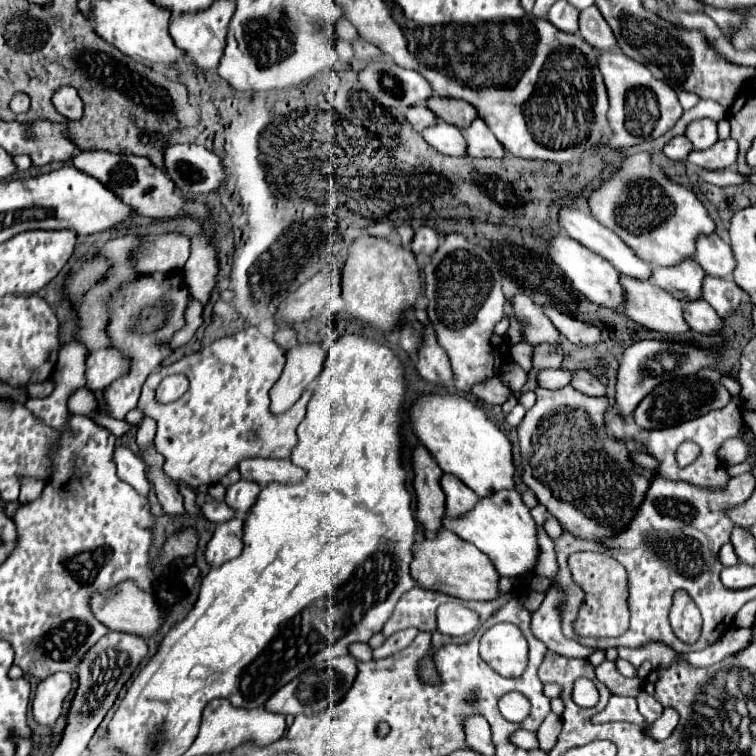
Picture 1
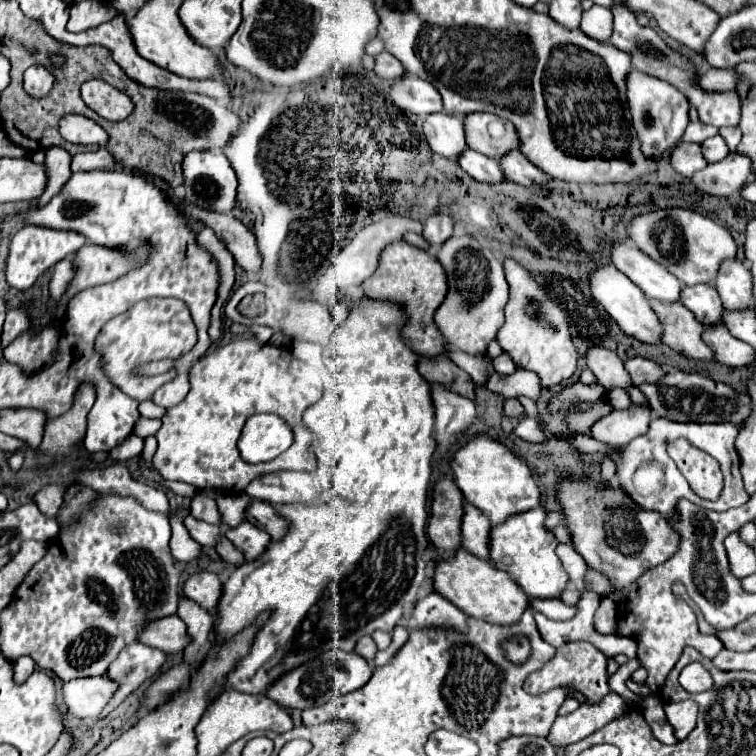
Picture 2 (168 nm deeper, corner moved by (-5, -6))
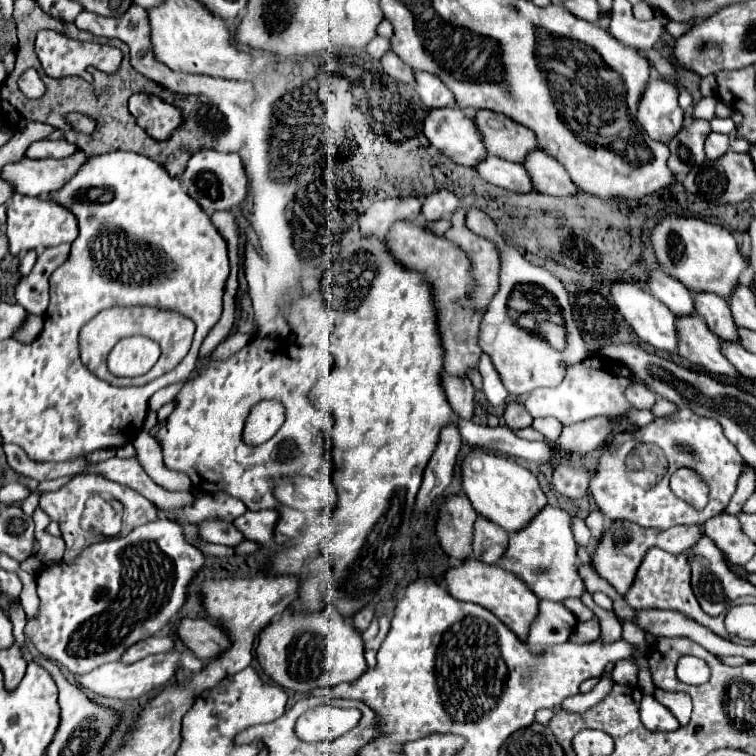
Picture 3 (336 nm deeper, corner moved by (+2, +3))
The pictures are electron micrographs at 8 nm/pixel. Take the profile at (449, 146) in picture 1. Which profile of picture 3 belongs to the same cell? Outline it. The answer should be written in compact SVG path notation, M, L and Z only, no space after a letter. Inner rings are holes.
M487 156L487 160L483 160L483 164L475 164L477 174L501 188L513 190L513 192L531 192L531 180L525 172L525 168L521 164L497 158L497 156Z

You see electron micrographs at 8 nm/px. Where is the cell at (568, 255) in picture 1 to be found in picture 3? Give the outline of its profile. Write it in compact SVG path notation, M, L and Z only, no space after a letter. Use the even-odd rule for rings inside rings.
M613 282L611 284L611 296L615 306L619 308L621 316L627 320L627 324L635 330L635 334L651 344L657 350L675 350L677 348L677 334L675 334L675 314L657 298L653 298L649 292L641 290L633 282Z

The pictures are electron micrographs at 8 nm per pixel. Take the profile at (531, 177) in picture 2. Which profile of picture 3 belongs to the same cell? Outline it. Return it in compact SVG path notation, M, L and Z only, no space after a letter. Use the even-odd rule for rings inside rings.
M543 150L531 152L523 168L527 168L527 174L531 176L531 184L537 192L551 196L569 196L579 192L579 188L571 182L565 168L555 158L547 156Z

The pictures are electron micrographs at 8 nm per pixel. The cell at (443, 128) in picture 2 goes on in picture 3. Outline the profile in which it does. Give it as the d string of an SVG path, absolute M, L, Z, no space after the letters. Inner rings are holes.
M447 106L431 110L423 122L423 132L437 150L457 164L475 166L485 158L485 146L475 122L471 114L461 108Z

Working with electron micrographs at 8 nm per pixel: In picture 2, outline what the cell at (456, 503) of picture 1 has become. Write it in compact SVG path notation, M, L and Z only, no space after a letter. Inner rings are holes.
M466 503L462 519L462 547L484 561L490 561L490 549L488 549L490 531L492 531L490 519L482 511Z

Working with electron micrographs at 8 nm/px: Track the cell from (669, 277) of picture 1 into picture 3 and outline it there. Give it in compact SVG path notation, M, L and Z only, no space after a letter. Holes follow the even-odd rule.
M695 292L693 294L695 312L707 322L709 330L725 340L735 340L735 322L729 312L727 300L721 296L711 296L711 292Z

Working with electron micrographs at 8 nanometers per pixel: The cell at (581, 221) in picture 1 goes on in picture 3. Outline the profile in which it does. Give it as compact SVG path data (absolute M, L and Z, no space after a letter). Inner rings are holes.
M663 270L653 272L651 278L647 278L647 286L649 286L649 292L657 300L661 300L667 308L671 308L673 314L679 314L679 316L695 314L691 292L687 288L683 288L683 284L679 284L679 280L665 274Z

